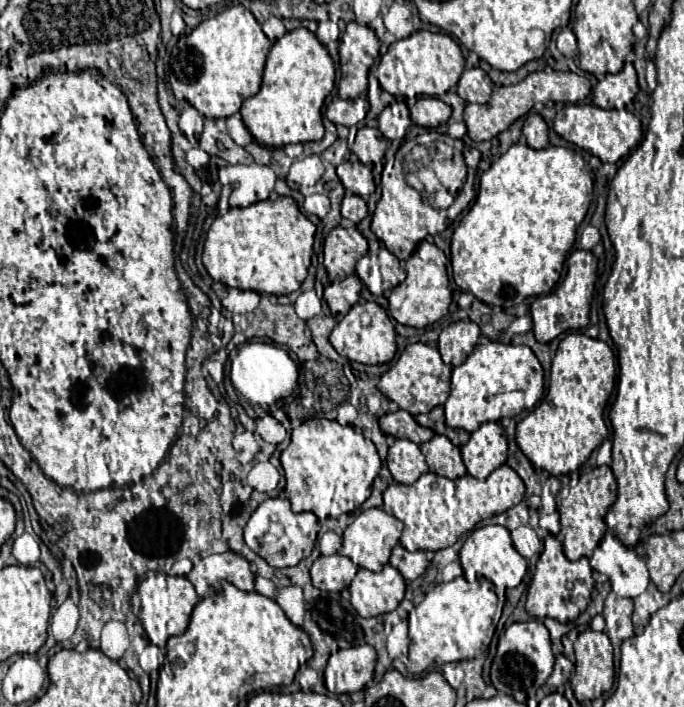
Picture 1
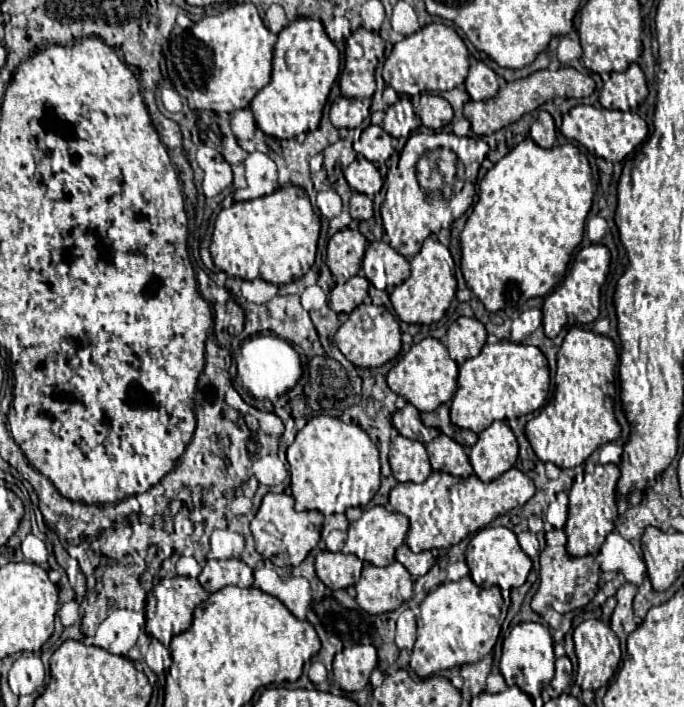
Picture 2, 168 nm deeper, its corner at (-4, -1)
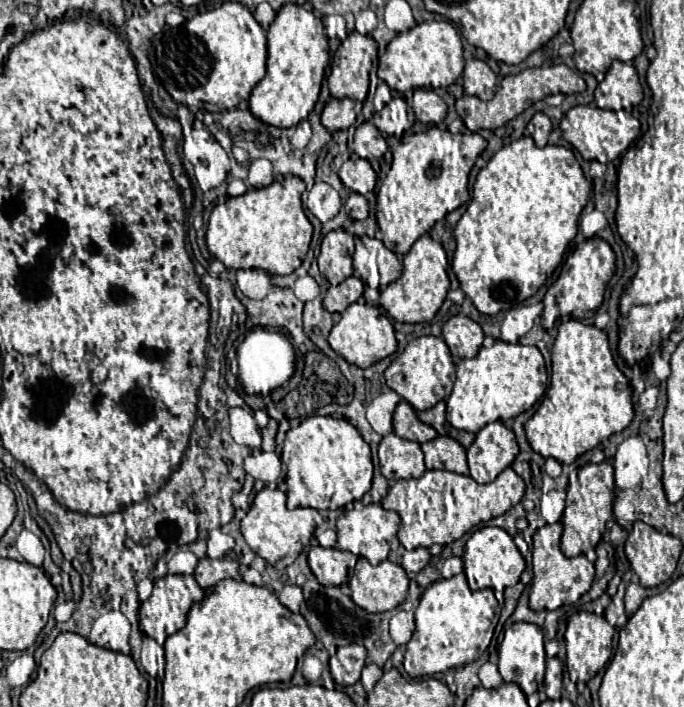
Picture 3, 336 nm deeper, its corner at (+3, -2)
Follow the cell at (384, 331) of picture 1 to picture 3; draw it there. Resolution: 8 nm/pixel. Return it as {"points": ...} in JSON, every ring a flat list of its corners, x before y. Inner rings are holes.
{"points":[[353,303,351,307,347,307,341,313,341,321,337,325,333,325,333,329,331,329,329,345,347,363,363,367,363,369,371,367,373,363,377,363,377,361,381,361,397,351,393,323,379,307,373,307,367,303]]}

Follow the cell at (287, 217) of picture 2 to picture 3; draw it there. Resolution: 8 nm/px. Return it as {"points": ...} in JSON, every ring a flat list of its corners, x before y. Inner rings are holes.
{"points":[[283,177,263,189,249,189,245,195,227,197,227,203,215,205,207,225,207,249,227,269,261,269,269,275,289,275,301,267,313,225,309,223,301,195,305,183,299,177]]}

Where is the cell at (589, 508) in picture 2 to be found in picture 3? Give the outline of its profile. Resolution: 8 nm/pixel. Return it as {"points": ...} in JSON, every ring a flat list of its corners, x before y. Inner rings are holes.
{"points":[[609,461,599,465,585,465,577,473,577,481,567,487,567,505,561,517,563,535,561,551,565,557,577,557,595,549,607,531,607,521,613,517,613,467]]}

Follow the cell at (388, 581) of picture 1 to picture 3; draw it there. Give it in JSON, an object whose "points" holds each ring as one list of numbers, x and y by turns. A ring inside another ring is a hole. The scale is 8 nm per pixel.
{"points":[[359,559,353,577,349,579,351,599,369,613,391,611,407,599,409,577,405,569,391,561,371,565,367,559]]}

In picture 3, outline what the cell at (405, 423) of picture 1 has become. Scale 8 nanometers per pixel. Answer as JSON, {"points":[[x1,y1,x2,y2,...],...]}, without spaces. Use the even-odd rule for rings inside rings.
{"points":[[401,401,393,413,393,431,399,437,417,443,425,443,437,437,437,431,431,425,417,419,415,409,407,401]]}

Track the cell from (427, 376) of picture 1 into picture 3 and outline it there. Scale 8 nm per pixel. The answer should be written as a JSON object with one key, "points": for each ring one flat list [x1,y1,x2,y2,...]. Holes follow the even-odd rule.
{"points":[[419,337,413,339,405,351,387,367,385,371,387,387,393,389,401,399,405,399,413,409,431,409,435,403,447,399,455,383,455,365,449,347,441,337]]}

